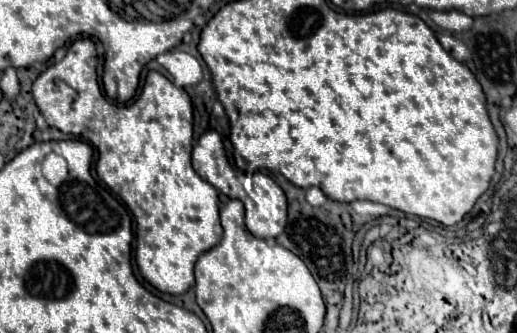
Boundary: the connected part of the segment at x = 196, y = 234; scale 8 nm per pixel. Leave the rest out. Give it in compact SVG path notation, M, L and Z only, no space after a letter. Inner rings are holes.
M88 37L76 39L64 59L38 75L32 87L34 101L50 127L82 137L98 149L98 177L124 199L136 219L136 265L140 275L158 291L180 295L194 285L196 259L222 237L218 219L218 191L206 183L190 163L192 153L192 103L184 89L158 71L148 71L140 97L130 105L116 105L102 97L96 79L96 47Z

